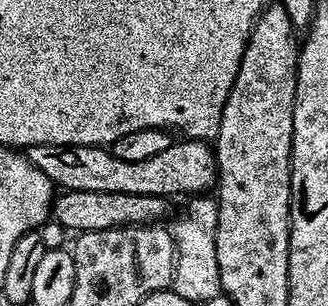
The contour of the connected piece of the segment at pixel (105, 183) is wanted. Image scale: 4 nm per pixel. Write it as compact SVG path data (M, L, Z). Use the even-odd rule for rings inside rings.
M201 138L174 141L165 151L139 162L122 160L99 145L32 144L24 155L61 190L103 191L109 194L172 195L191 197L209 192L217 182L217 157L213 146Z

